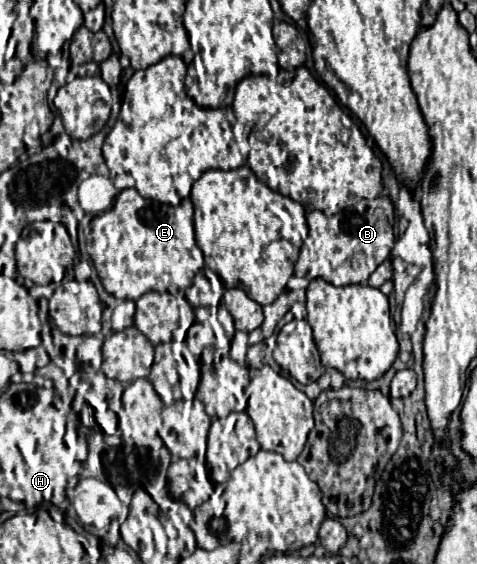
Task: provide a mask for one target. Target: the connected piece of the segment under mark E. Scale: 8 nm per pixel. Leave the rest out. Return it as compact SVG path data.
M126 188L118 194L114 206L92 218L92 242L90 242L90 258L94 268L102 280L102 286L108 294L118 300L138 300L146 292L176 292L180 288L188 288L192 284L194 274L204 266L202 250L194 238L192 224L194 206L190 198L184 198L180 206L166 206L154 200L142 198L136 188Z

